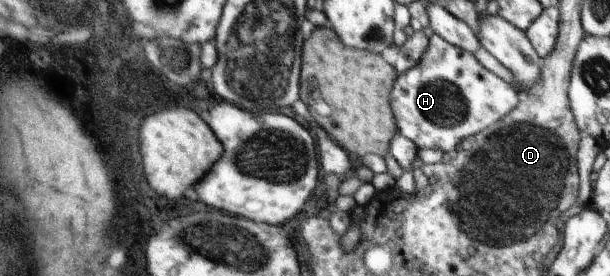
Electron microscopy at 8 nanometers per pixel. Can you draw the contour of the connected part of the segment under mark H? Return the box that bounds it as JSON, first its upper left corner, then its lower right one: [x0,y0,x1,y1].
[390,33,521,154]

